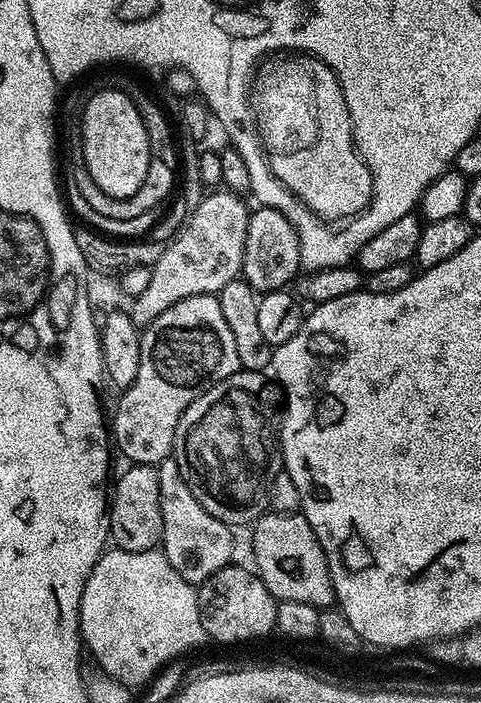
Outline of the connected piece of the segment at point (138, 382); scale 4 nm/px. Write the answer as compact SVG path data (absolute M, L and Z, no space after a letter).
M215 295L211 296L191 296L190 298L182 298L182 302L174 302L174 306L170 306L170 310L166 310L162 314L158 314L158 318L154 318L154 322L143 329L140 345L142 346L142 354L138 362L138 378L134 378L134 382L126 389L123 389L120 401L116 404L116 417L111 417L110 428L114 433L114 444L120 447L122 455L132 464L151 464L158 466L163 460L169 459L173 455L176 446L176 431L178 430L178 422L182 418L182 414L186 410L186 406L190 406L190 402L194 402L194 398L198 398L206 390L210 390L218 382L222 382L226 378L230 378L235 372L241 371L238 362L238 350L234 350L234 337L230 335L230 326L226 326L226 318L222 318L222 306L219 299Z

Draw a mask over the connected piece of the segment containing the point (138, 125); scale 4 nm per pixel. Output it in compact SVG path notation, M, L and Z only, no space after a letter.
M100 88L96 93L89 95L85 102L83 117L79 121L80 140L84 143L82 153L84 165L88 167L90 178L110 198L130 198L146 182L146 170L150 170L150 162L154 149L150 146L150 138L146 134L146 122L136 108L135 99L127 91L118 89Z

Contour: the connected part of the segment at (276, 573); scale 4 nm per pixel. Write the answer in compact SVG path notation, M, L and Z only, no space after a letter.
M296 510L272 511L265 511L251 529L256 575L278 602L306 602L306 606L314 606L321 610L331 609L336 604L336 591L330 578L328 559L310 522L306 522L303 514Z

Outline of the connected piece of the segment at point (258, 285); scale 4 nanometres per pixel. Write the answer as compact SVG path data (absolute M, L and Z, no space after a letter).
M256 206L249 211L246 250L240 271L243 280L258 294L287 289L301 275L298 234L294 234L294 226L290 226L290 222L286 222L285 216L278 214L278 210Z

